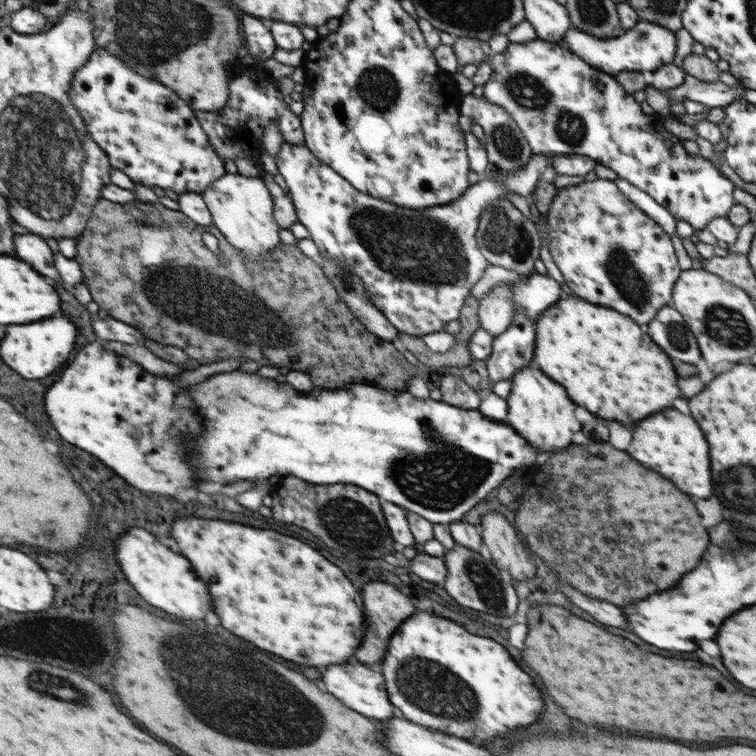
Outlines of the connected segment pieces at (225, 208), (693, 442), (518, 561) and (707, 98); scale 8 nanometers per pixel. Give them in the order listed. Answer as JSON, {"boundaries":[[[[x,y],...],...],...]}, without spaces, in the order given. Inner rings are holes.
{"boundaries":[[[[227,173],[214,180],[200,195],[211,216],[212,225],[235,250],[239,250],[245,260],[259,262],[278,246],[279,225],[273,217],[273,201],[266,183],[260,178]]],[[[671,408],[667,412],[657,412],[651,420],[643,420],[643,424],[635,424],[633,438],[625,452],[631,452],[639,464],[667,476],[681,492],[689,496],[707,498],[711,494],[711,480],[709,480],[709,460],[707,460],[707,442],[697,428],[697,424]]],[[[489,511],[480,520],[480,538],[495,566],[506,570],[517,581],[533,577],[536,566],[533,566],[527,548],[521,544],[517,532],[509,526],[505,516]]],[[[686,75],[681,85],[663,92],[668,100],[673,102],[699,102],[710,109],[727,106],[733,99],[744,98],[745,86],[736,82],[733,87],[727,87],[721,81],[703,82],[695,77]]]]}

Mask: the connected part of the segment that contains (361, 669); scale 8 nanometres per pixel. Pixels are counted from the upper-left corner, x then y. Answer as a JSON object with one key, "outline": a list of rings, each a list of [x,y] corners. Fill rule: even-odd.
{"outline":[[[347,662],[347,664],[329,664],[321,672],[321,682],[323,682],[323,688],[331,696],[335,696],[337,700],[343,700],[343,704],[347,708],[353,709],[355,712],[361,714],[361,716],[382,721],[383,719],[391,719],[391,717],[399,714],[386,692],[385,678],[378,669],[365,666],[363,663],[349,664]]]}

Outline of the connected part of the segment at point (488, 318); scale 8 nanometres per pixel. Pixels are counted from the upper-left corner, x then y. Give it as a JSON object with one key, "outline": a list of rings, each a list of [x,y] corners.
{"outline":[[[497,283],[478,300],[479,328],[493,335],[493,338],[509,327],[513,315],[511,291],[505,283]]]}

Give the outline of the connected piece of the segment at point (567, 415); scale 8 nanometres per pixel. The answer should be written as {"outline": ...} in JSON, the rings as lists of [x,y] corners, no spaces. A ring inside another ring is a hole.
{"outline":[[[533,362],[519,368],[510,378],[511,388],[507,395],[506,420],[515,432],[523,436],[538,450],[538,455],[553,456],[557,452],[563,452],[571,444],[571,436],[577,434],[579,422],[573,416],[573,404],[565,396],[563,388],[549,380],[545,374],[533,368]]]}

